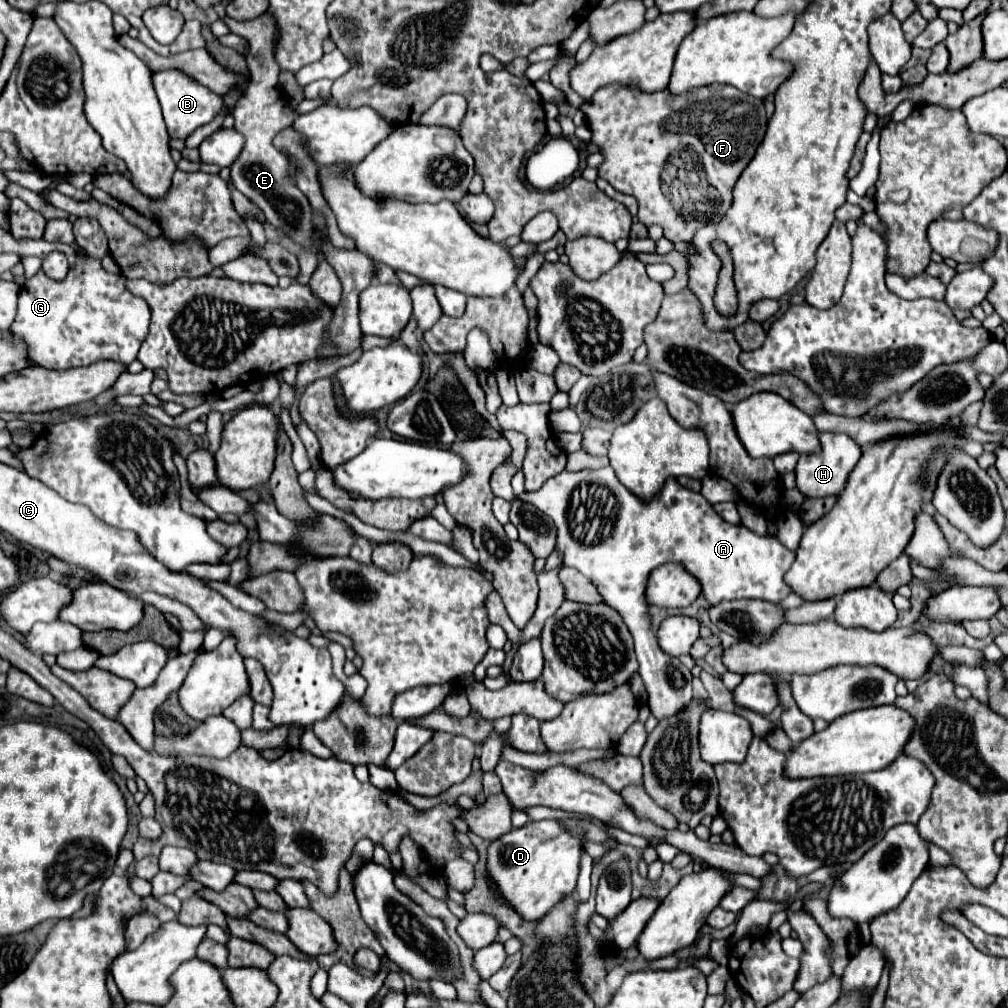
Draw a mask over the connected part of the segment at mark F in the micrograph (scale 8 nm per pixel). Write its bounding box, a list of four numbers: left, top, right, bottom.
[581,83,767,243]

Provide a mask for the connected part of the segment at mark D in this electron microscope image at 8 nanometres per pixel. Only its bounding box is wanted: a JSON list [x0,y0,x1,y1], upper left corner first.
[487,819,583,921]

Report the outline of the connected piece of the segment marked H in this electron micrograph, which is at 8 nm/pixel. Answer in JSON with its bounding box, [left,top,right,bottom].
[795,433,861,497]

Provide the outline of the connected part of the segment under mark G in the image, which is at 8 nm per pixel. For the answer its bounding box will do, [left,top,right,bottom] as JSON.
[9,249,151,369]

